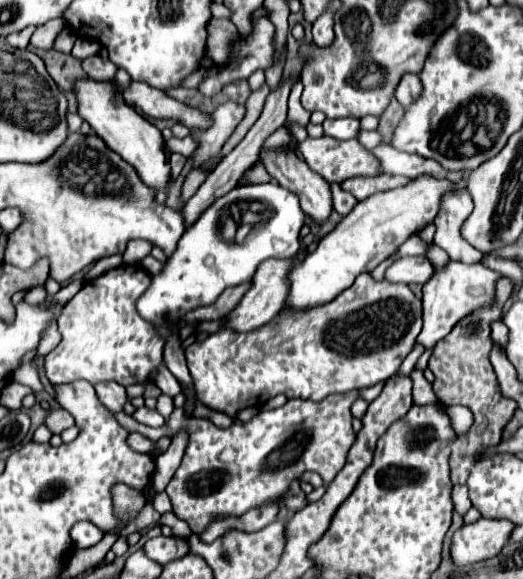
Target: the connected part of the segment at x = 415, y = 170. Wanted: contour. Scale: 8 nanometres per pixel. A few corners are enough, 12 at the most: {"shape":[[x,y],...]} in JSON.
{"shape":[[391,145],[371,151],[383,173],[415,179],[423,173],[459,181],[437,161],[397,151]]}

